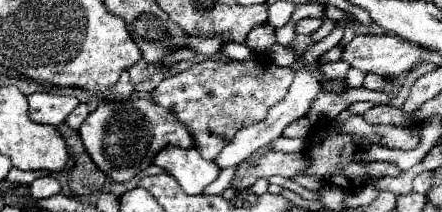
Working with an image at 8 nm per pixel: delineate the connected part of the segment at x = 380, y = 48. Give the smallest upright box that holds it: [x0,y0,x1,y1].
[342,36,426,78]

